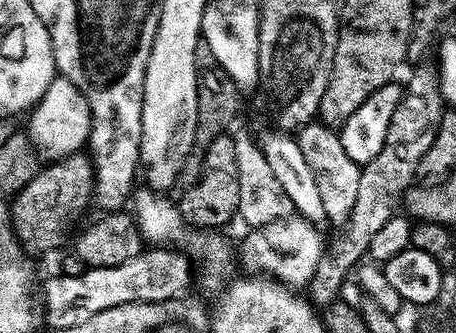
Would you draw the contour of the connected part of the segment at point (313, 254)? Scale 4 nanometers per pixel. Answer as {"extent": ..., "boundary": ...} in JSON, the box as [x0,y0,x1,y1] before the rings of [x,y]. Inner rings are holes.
{"extent":[241,215,327,290],"boundary":[[[299,215],[285,217],[261,227],[246,231],[241,240],[241,264],[250,273],[261,273],[280,280],[294,290],[308,289],[309,280],[325,253],[327,240],[321,237],[322,229]]]}

